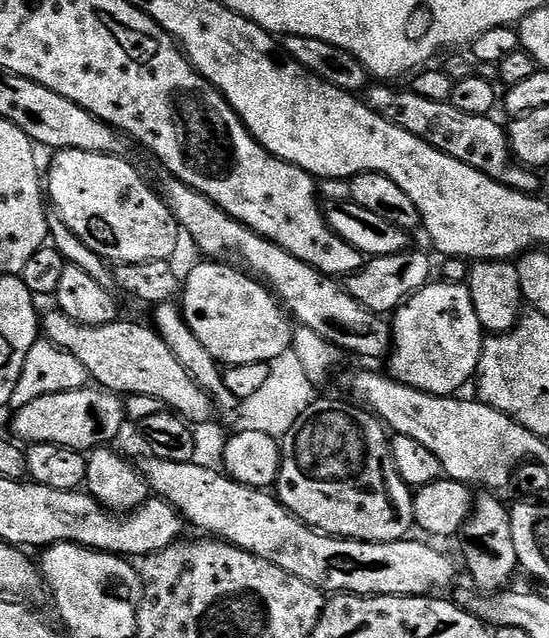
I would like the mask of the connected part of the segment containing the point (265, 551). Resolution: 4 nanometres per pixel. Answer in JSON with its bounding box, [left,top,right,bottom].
[141,457,455,596]

